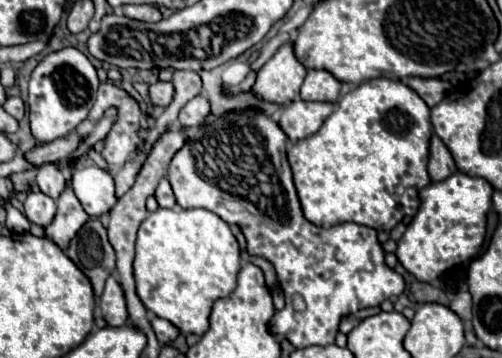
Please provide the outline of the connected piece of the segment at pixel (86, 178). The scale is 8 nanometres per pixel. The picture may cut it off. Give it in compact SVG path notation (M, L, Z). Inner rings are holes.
M92 162L72 172L72 188L90 216L106 214L116 204L114 178Z

